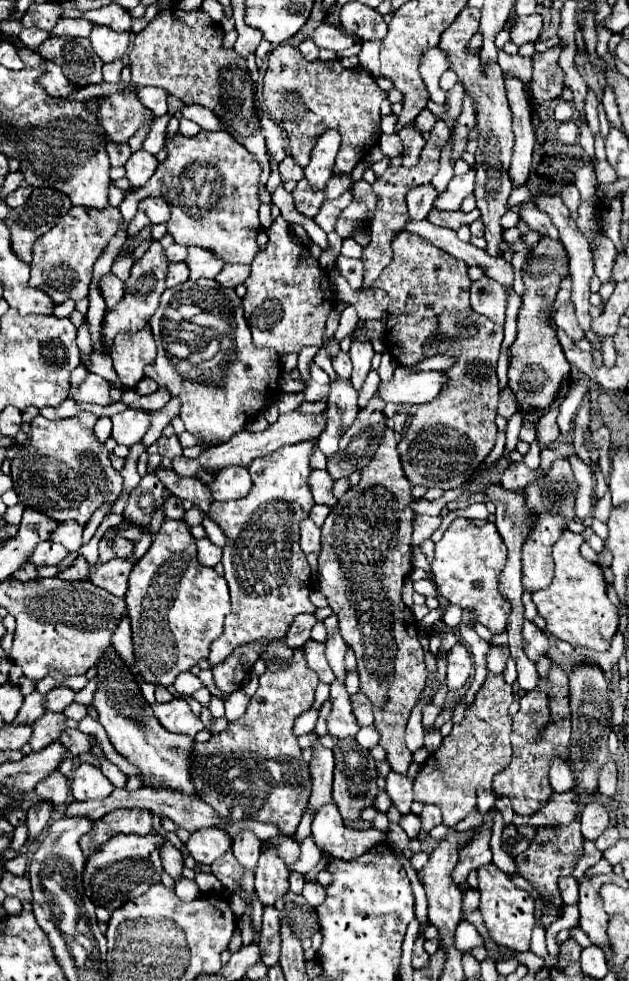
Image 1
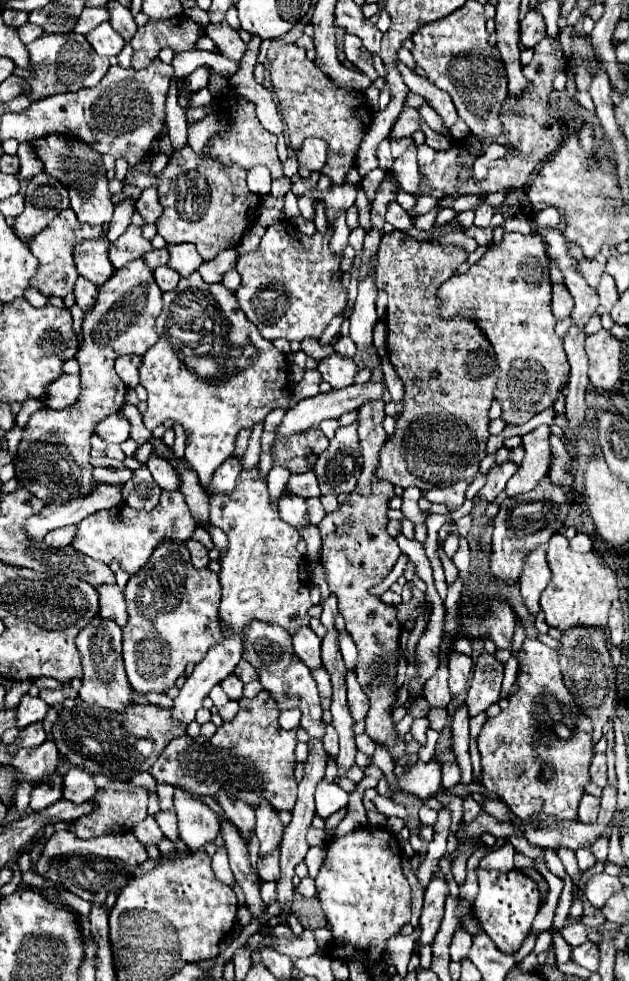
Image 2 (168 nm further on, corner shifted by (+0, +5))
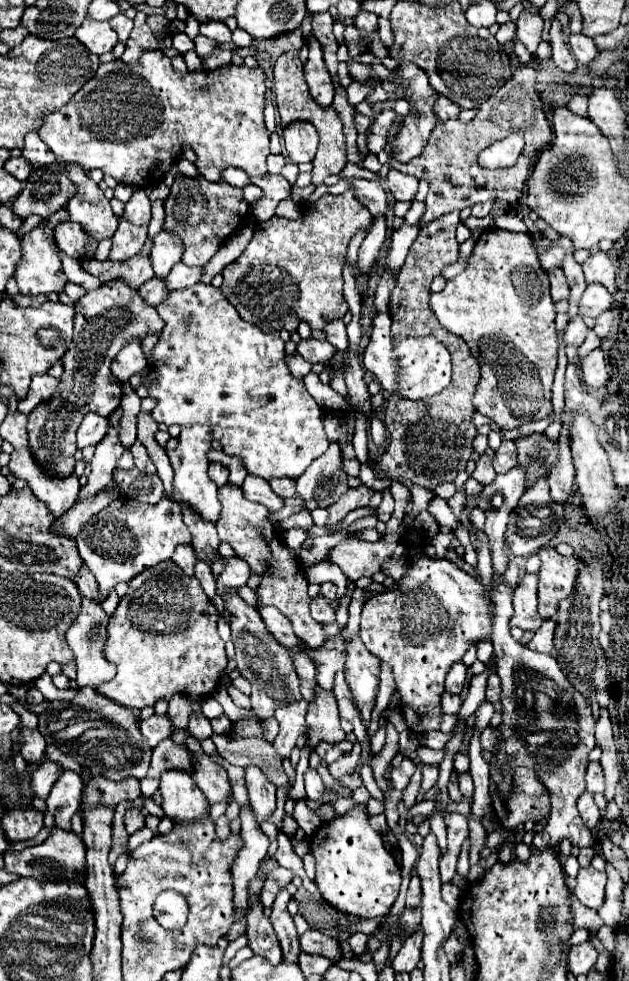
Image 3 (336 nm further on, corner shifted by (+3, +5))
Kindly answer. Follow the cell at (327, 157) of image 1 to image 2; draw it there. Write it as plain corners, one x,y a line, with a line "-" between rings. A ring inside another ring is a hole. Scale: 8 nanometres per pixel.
308,137
300,145
296,157
300,165
298,169
300,177
310,177
312,171
320,171
322,165
326,163
326,143
318,137

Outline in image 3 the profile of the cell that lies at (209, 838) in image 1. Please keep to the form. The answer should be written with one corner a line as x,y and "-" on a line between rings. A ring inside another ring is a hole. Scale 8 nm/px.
167,771
161,775
163,811
175,823
191,823
209,815
209,801
185,771

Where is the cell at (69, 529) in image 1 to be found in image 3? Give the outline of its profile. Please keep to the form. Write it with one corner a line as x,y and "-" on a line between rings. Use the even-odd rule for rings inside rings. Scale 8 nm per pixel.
167,495
157,505
139,503
135,499
115,499
107,509
99,511
75,537
79,555
99,583
101,595
109,595
119,581
131,581
143,569
171,559
175,545
191,543
191,533
183,523
179,503
-
147,539
153,545
147,545

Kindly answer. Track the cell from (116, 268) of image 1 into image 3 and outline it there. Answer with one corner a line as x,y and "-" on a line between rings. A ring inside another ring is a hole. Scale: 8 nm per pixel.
119,219
119,229
113,235
113,247
109,253
111,261
127,261
135,257
147,239
147,227
131,225
129,221

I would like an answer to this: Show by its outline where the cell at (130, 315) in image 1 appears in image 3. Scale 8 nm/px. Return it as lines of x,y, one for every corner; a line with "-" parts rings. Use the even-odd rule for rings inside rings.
107,281
101,287
87,291
87,295
75,303
73,341
61,359
65,373
51,401
45,401
33,413
29,413
27,423
31,453
47,475
75,475
75,433
79,423
89,411
111,415
121,405
123,389
111,373
111,361
117,357
119,349
127,345
127,341
137,339
141,343
147,335
161,333
161,329
163,319
159,317
157,309
147,305
143,297
139,297
139,291
131,289
125,281

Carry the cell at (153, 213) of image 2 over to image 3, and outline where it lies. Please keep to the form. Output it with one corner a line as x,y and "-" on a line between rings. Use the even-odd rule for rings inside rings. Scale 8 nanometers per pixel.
155,49
155,51
143,53
143,57
139,59
139,63
135,63
135,65
127,65
127,63
123,63
121,59
115,59
115,61
111,61
111,63
101,63
97,75
95,75
91,81
87,81
87,83
73,95
73,99
71,99
67,105
63,105
63,109
45,113
45,115
41,117
41,125
39,125
37,133
39,133
39,137
47,143
47,147
55,153
55,157
57,157
59,161
79,163
85,171
91,171
91,169
97,167
97,169
101,169
105,175
115,177
115,179
117,179
119,183
123,183
123,185
139,187
139,189
133,193
133,197
125,203
125,213
123,213
123,217
125,217
129,223
133,223
133,225
149,225
149,221
151,221
151,203
149,203
149,199
147,199
147,195
145,195
143,189
145,189
145,187
153,187
153,185
163,177
163,173
167,171
167,167
169,167
173,161
179,159
179,153
183,151
183,145
185,145
185,143
187,143
187,145
195,151
195,155
197,155
197,165
195,165
197,171
199,171
205,179
209,179
209,181
217,181
219,175
227,169
227,165
231,165
231,167
241,167
241,169
247,171
251,177
267,175
265,159
267,159
267,155
269,155
269,131
267,131
265,121
263,121
263,101
265,101
265,83
263,83
263,79
265,79
265,73
263,73
261,67
249,69
247,65
239,65
239,67
237,67
237,65
225,65
225,67
219,67
219,69
213,69
213,71
201,69
201,71
195,71
195,73
179,75
179,73
173,71
169,57
167,57
161,49

